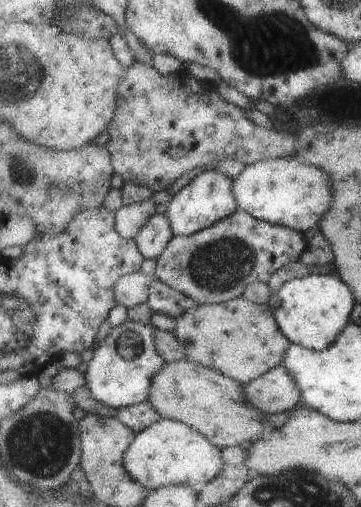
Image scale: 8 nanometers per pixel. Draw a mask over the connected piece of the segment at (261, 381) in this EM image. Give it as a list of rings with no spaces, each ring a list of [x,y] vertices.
[[[284,364],[245,387],[251,403],[264,414],[292,411],[303,402],[303,390]]]

